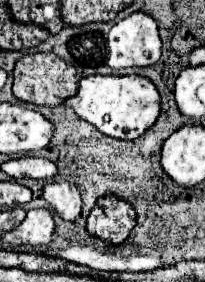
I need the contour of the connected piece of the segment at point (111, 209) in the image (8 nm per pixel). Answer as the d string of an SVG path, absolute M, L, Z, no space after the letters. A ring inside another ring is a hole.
M114 195L98 199L96 207L88 215L88 233L112 245L120 245L130 235L134 225L134 207Z

